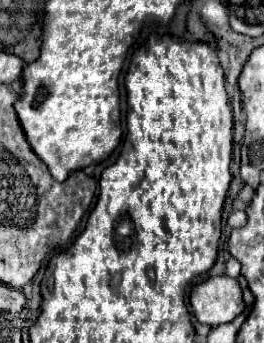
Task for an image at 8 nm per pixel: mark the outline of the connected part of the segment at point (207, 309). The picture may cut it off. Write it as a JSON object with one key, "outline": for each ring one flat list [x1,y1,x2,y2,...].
{"outline":[[210,276,190,290,190,306,198,322,220,326,244,310,242,288,230,276]]}

